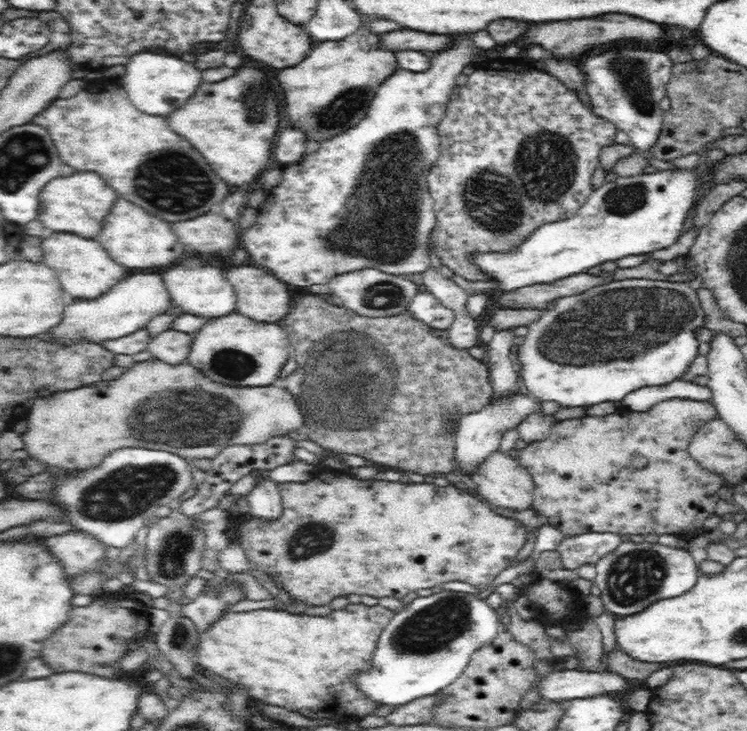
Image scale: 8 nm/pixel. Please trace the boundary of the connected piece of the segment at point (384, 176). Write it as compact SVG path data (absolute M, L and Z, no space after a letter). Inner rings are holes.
M451 32L445 38L445 45L434 51L430 66L422 72L396 70L376 89L370 110L360 126L322 144L312 156L302 160L302 164L282 172L282 182L272 190L260 210L258 224L244 234L244 246L252 262L302 290L314 284L329 284L334 277L361 268L377 268L405 277L432 268L426 250L428 236L420 232L420 218L416 218L418 212L422 212L418 198L424 192L424 172L428 172L438 158L437 124L458 87L456 78L464 74L466 66L475 63L479 49L474 33Z

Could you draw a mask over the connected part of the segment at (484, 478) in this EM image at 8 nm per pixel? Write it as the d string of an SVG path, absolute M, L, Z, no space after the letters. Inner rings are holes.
M494 452L474 481L478 484L479 496L488 505L512 510L512 513L533 508L536 484L517 458Z

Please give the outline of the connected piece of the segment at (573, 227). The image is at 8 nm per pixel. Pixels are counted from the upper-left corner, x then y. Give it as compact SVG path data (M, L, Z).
M677 169L646 173L642 176L619 176L614 181L604 182L594 190L574 216L539 226L526 237L526 240L515 245L513 249L490 252L476 249L468 252L467 262L477 272L480 279L485 279L488 284L494 284L491 295L502 296L542 284L554 284L574 275L588 272L606 262L616 262L628 256L640 256L640 254L662 250L674 244L681 235L686 214L696 198L696 184L698 184L696 174L698 172L700 169Z

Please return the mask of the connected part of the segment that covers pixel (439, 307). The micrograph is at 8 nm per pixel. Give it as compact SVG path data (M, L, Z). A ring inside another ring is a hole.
M418 292L406 307L406 314L430 328L447 331L454 322L455 312L446 308L429 292Z

